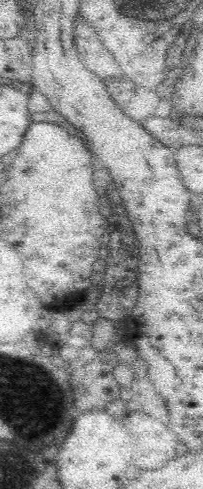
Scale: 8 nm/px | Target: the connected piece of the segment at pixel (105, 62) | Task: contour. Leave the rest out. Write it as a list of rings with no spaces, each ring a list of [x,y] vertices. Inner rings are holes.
[[[83,20],[76,21],[74,26],[74,43],[84,67],[88,67],[88,71],[96,73],[98,77],[106,79],[114,79],[116,75],[120,75],[121,68],[118,69],[116,61],[112,59],[112,53],[108,49],[104,49],[104,45],[100,43],[98,35],[94,33],[94,28]]]

